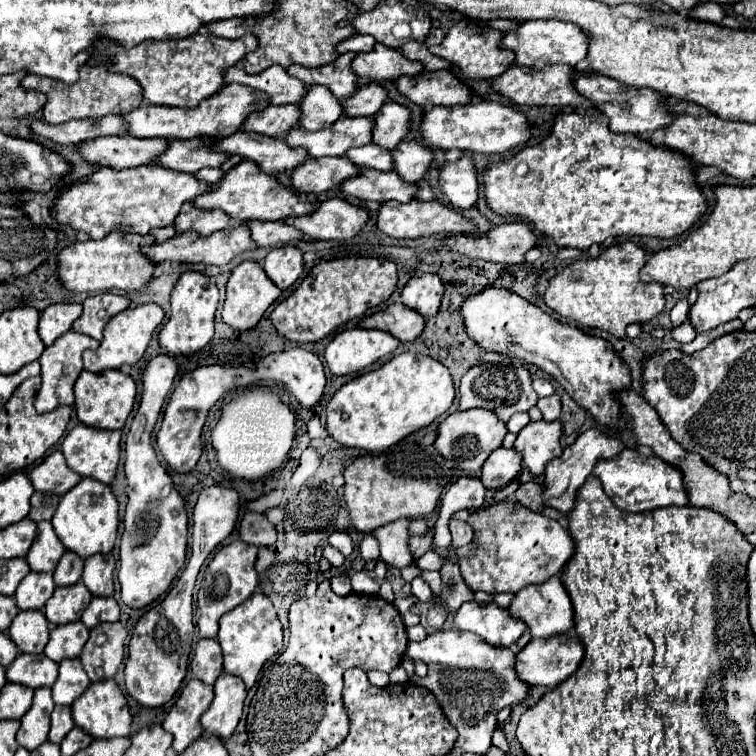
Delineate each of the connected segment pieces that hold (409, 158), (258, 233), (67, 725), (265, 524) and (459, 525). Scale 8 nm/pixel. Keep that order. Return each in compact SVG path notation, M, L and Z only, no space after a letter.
M403 141L397 149L391 151L395 159L395 171L407 183L419 181L433 161L433 151L415 141Z
M277 221L277 223L251 223L251 235L253 235L253 241L259 247L287 245L291 241L299 241L299 239L305 237L299 229L289 227L283 221Z
M55 705L55 711L51 715L51 731L49 731L49 741L51 743L61 743L61 739L75 727L73 717L71 717L71 707L61 707Z
M247 511L239 523L239 535L245 543L257 545L257 547L269 547L277 541L275 527L267 521L265 515Z
M451 519L449 529L451 529L451 535L453 535L451 547L463 547L463 545L469 545L469 543L471 543L471 539L473 539L473 529L471 529L465 521Z

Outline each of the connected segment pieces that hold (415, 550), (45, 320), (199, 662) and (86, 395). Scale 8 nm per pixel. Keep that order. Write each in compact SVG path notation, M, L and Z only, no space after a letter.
M433 533L409 537L409 549L411 549L413 557L421 557L423 553L427 553L427 549L431 549L431 541L433 541Z
M59 303L59 305L49 305L41 313L39 321L39 337L45 345L51 345L57 337L67 333L73 325L73 321L81 315L81 305L79 303Z
M201 639L195 647L195 655L189 663L191 673L207 685L213 685L223 673L221 645L215 639Z
M117 369L101 373L81 371L73 389L75 389L75 413L83 425L97 429L123 429L135 403L135 381L129 375Z

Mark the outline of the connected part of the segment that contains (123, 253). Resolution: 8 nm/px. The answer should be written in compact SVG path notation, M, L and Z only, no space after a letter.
M113 231L107 237L99 241L85 241L85 243L71 243L67 249L59 253L59 267L57 277L61 283L75 293L101 293L107 289L121 289L121 291L133 291L147 285L153 277L153 271L157 263L149 261L147 255L143 255L143 247L151 245L151 235L135 235L135 233L121 233Z

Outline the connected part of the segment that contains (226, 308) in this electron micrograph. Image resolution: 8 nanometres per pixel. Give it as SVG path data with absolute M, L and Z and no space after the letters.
M243 261L239 263L233 271L231 271L231 277L227 281L227 297L225 297L225 303L223 303L223 321L227 325L231 325L233 329L253 329L263 313L269 309L271 303L277 301L277 297L281 295L281 289L265 275L263 267L255 261Z

